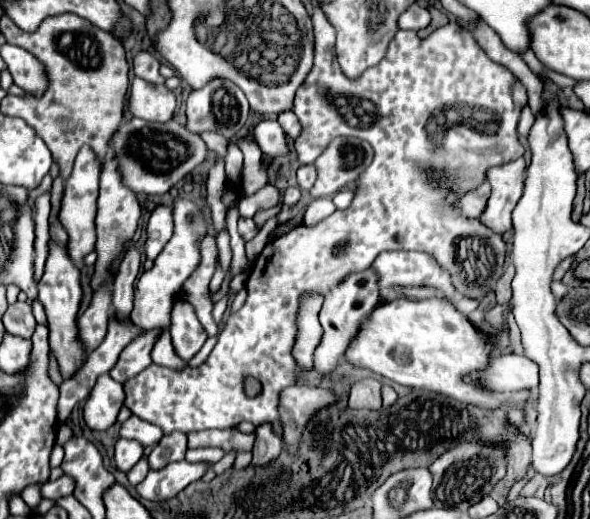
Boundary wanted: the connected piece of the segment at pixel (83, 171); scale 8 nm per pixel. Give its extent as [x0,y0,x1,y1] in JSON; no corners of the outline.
[59,147,101,265]

